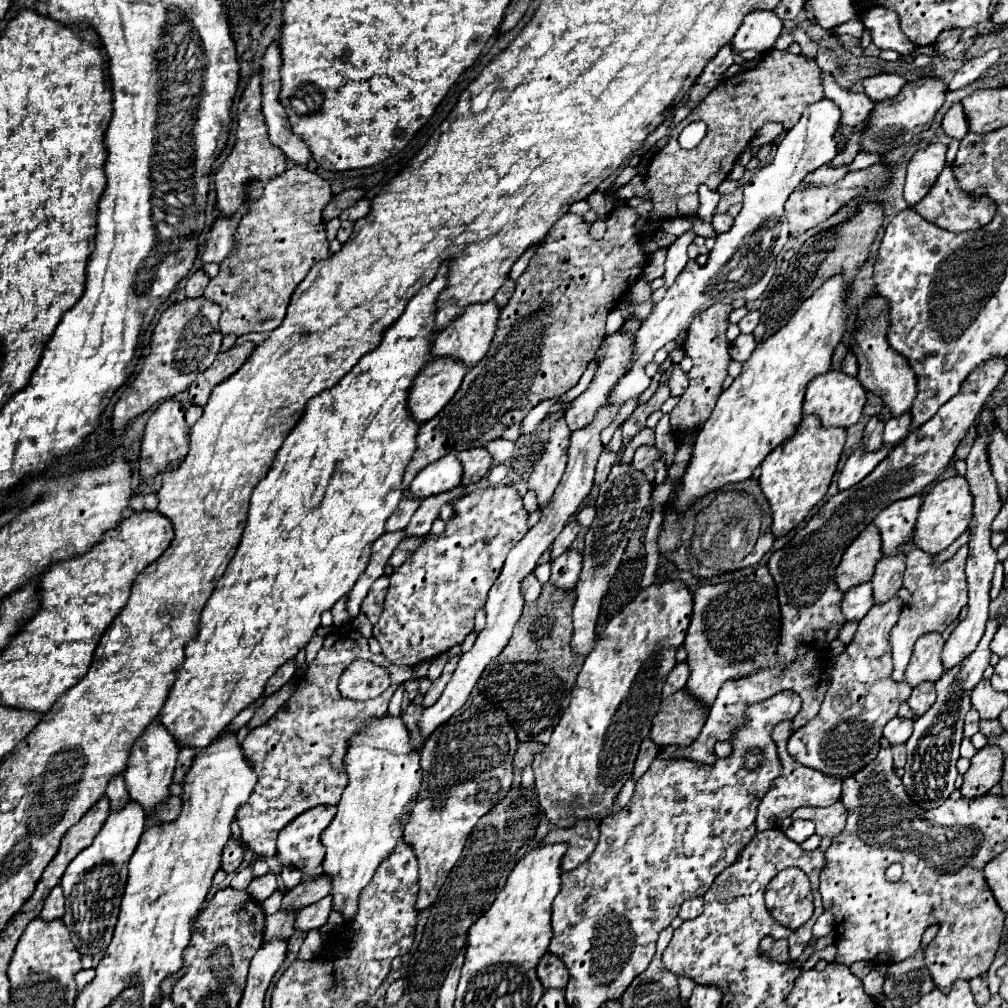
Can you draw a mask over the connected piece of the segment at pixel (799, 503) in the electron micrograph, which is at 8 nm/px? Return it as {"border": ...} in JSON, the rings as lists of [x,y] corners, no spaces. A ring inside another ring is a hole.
{"border":[[[806,415],[796,435],[780,445],[780,449],[774,449],[774,453],[764,461],[760,467],[760,487],[772,509],[774,537],[784,537],[796,529],[812,511],[812,507],[826,495],[840,461],[844,441],[846,429],[824,429],[816,415]]]}

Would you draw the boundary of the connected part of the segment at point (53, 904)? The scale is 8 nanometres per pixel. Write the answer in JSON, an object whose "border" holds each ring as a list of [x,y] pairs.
{"border":[[[60,885],[56,889],[52,889],[48,899],[44,901],[40,917],[44,921],[54,921],[54,919],[62,919],[64,917],[64,893],[62,893]]]}

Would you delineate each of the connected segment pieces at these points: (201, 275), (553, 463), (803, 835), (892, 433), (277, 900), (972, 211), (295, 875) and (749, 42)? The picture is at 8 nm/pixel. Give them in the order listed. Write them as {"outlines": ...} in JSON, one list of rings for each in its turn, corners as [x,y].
{"outlines":[[[[200,269],[200,271],[196,271],[196,273],[192,273],[190,277],[188,277],[188,281],[186,281],[186,297],[188,299],[196,299],[196,297],[202,297],[202,293],[204,293],[204,289],[206,289],[206,285],[208,285],[208,275]]],[[[564,417],[550,429],[550,439],[546,443],[546,449],[542,453],[542,459],[534,467],[534,473],[530,477],[530,489],[538,495],[540,507],[548,497],[552,497],[568,461],[568,447],[570,447],[570,435]]],[[[794,819],[790,829],[784,831],[784,835],[796,843],[802,843],[810,835],[814,835],[814,825],[812,825],[812,821],[806,821],[806,819]]],[[[902,413],[900,417],[892,417],[884,427],[884,441],[894,445],[894,443],[902,441],[902,437],[908,433],[908,429],[910,429],[910,413]]],[[[274,891],[266,901],[260,903],[264,915],[274,915],[278,909],[280,909],[280,903],[282,903],[282,893],[280,891]]],[[[946,167],[938,181],[932,185],[932,189],[928,191],[928,195],[918,201],[918,205],[914,205],[914,211],[918,211],[926,221],[946,229],[946,231],[970,231],[970,229],[980,229],[984,225],[988,225],[988,221],[992,221],[992,213],[996,207],[992,205],[992,201],[976,201],[976,197],[964,197],[964,193],[960,193],[960,187],[956,185],[956,177],[952,177],[950,167]]],[[[282,869],[282,875],[280,877],[282,877],[286,889],[294,889],[302,881],[300,871],[296,871],[296,869]]],[[[760,11],[744,17],[740,29],[732,39],[732,51],[742,53],[746,49],[770,51],[782,31],[782,21],[772,11]]]]}

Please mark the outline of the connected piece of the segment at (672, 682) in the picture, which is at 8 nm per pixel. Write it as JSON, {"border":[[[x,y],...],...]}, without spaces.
{"border":[[[684,661],[684,663],[678,663],[678,665],[672,669],[672,673],[668,675],[666,683],[664,683],[664,689],[662,689],[662,697],[668,697],[668,695],[672,695],[672,693],[680,691],[680,689],[686,685],[688,677],[690,677],[690,669],[688,669],[688,663],[686,663],[686,661]]]}

